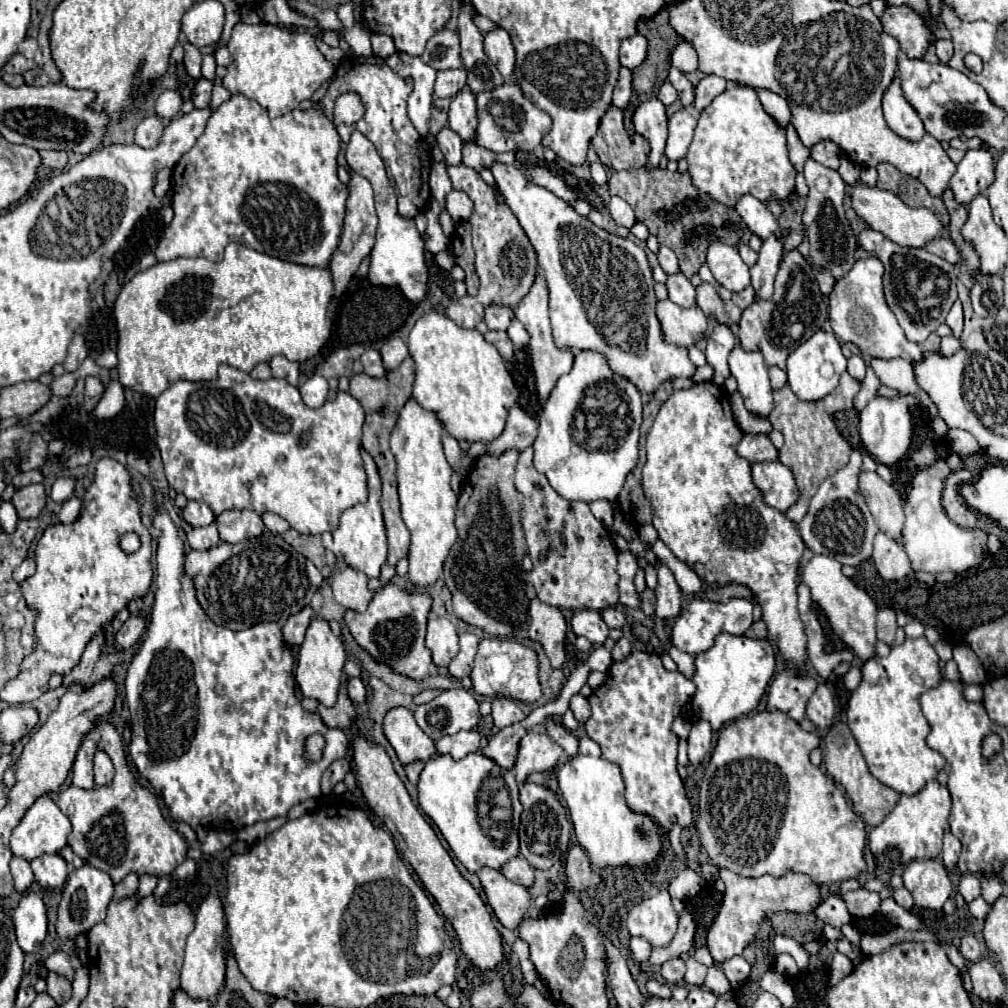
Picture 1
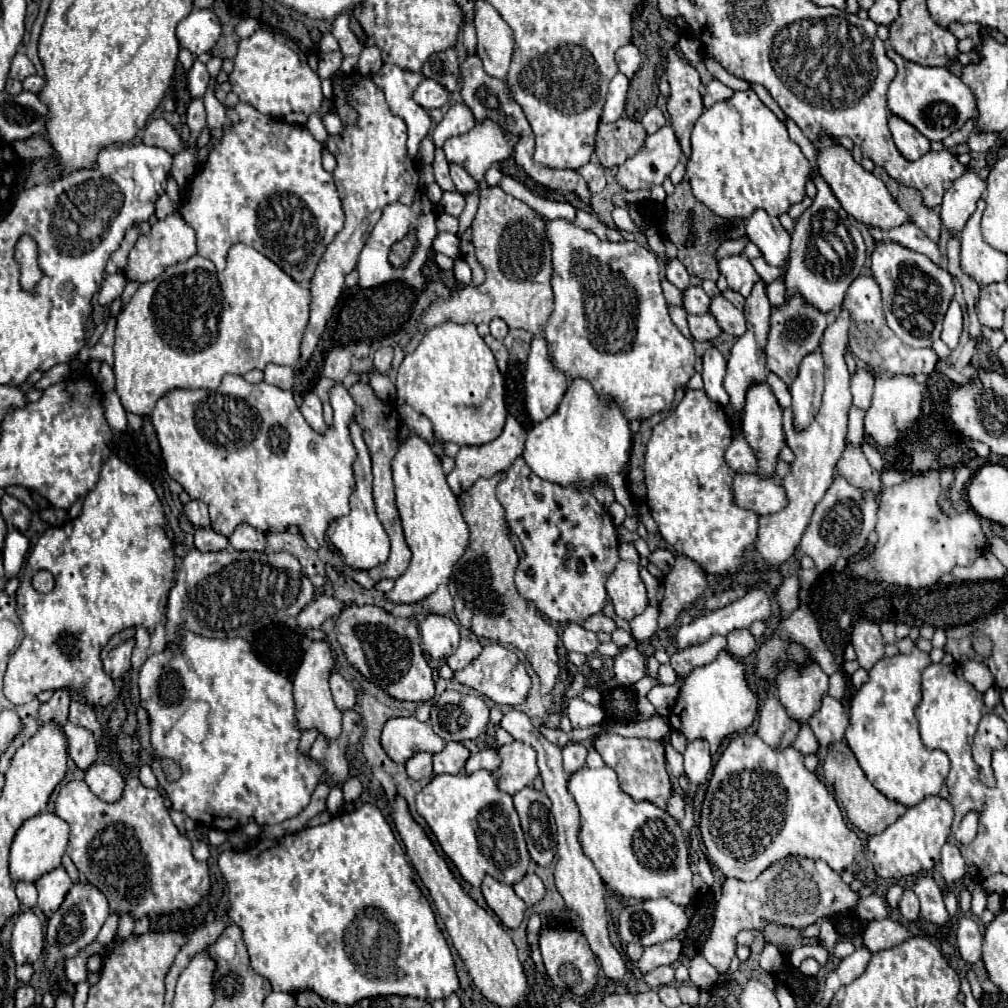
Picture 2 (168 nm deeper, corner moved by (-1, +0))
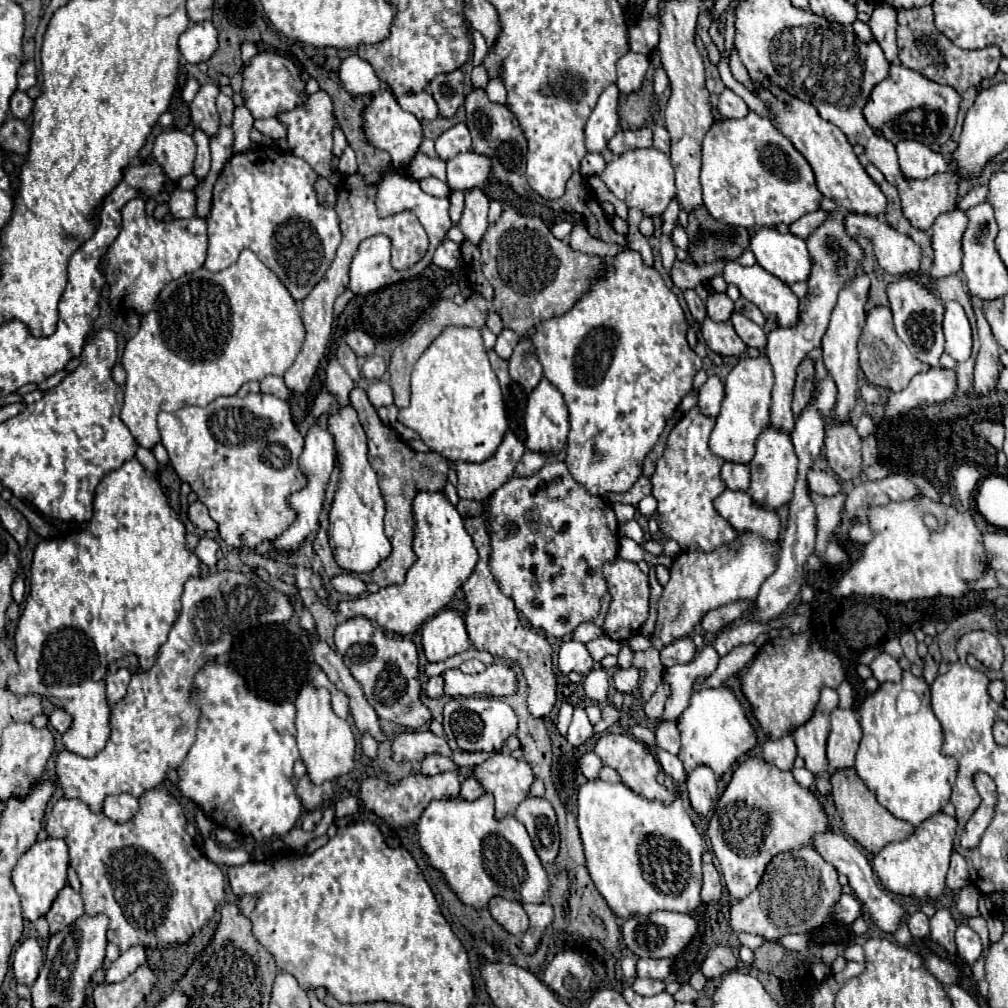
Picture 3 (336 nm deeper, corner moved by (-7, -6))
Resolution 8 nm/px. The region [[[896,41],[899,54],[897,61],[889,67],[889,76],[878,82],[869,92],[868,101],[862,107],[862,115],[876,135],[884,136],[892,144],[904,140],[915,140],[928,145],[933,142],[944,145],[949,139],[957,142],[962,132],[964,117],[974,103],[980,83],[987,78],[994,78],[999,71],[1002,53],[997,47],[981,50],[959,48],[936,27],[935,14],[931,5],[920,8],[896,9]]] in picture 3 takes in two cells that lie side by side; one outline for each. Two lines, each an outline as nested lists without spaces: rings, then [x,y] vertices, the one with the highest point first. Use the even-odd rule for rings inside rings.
[[[931,5],[920,8],[896,9],[896,41],[899,54],[897,59],[904,68],[919,72],[924,79],[933,83],[954,88],[961,96],[956,125],[952,131],[951,140],[957,142],[962,132],[964,117],[967,110],[974,103],[979,91],[980,83],[987,78],[994,78],[999,71],[1002,53],[997,47],[987,47],[981,50],[966,50],[959,48],[936,27],[935,14]]]
[[[897,60],[891,63],[889,76],[869,92],[868,101],[862,107],[862,115],[876,135],[884,136],[892,144],[915,140],[924,145],[933,142],[944,145],[951,139],[960,102],[961,96],[954,88],[924,79],[919,72],[904,68]]]

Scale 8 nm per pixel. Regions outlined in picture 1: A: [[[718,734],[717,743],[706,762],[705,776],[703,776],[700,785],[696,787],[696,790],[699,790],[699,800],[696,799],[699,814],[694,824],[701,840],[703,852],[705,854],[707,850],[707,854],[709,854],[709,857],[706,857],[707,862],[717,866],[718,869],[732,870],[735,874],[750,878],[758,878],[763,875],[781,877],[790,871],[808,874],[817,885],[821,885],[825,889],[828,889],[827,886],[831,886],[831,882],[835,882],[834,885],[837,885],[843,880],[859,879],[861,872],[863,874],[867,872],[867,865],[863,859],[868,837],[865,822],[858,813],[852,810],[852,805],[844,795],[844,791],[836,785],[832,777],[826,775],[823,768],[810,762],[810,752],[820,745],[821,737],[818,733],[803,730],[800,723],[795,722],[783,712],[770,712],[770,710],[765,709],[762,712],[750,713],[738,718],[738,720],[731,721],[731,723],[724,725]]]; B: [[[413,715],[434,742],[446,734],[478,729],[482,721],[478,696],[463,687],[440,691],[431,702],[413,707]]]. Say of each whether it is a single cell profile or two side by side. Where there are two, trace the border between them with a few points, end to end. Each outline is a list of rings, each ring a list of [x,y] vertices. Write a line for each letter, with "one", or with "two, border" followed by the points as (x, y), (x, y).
A: one
B: one

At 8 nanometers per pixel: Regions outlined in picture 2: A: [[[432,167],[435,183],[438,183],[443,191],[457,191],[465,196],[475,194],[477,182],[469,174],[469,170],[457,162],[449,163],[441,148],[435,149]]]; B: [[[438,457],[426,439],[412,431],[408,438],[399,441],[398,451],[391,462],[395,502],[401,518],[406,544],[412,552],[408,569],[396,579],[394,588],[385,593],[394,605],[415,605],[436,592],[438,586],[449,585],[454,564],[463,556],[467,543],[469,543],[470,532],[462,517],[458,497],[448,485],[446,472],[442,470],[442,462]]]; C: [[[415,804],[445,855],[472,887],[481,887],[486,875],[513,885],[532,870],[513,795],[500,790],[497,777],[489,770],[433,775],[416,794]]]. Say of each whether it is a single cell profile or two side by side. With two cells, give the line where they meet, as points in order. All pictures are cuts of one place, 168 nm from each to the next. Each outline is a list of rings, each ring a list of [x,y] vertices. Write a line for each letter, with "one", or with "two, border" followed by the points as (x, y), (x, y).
A: two, border (449, 163), (449, 175), (456, 190)
B: one
C: one

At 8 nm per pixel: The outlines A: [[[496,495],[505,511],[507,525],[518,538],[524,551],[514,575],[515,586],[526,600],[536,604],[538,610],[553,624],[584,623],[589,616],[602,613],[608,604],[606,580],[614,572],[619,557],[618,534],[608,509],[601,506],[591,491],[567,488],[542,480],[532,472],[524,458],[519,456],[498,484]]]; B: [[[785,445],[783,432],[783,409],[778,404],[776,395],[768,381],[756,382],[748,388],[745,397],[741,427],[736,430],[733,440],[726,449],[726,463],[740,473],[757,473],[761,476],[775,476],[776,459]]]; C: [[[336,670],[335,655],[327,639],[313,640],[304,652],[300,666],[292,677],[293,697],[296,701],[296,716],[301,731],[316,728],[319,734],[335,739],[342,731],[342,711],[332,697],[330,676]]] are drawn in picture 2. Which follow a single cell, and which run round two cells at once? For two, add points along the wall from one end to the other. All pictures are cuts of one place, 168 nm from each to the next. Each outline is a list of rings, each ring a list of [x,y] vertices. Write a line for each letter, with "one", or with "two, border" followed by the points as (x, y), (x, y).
A: one
B: two, border (739, 429), (745, 441), (757, 452), (756, 472)
C: one

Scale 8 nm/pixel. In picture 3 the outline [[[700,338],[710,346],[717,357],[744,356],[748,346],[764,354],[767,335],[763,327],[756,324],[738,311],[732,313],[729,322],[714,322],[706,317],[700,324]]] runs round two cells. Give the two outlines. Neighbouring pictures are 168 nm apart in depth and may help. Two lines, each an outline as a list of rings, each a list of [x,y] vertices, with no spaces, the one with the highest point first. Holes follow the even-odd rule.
[[[738,311],[732,313],[729,322],[732,323],[738,336],[740,336],[747,346],[760,350],[759,352],[764,354],[767,344],[767,335],[765,334],[763,327],[756,324],[756,322],[749,320],[748,317],[740,314]]]
[[[706,317],[704,323],[700,324],[700,338],[702,342],[710,346],[717,357],[744,356],[748,346],[742,341],[731,322],[714,322]]]

